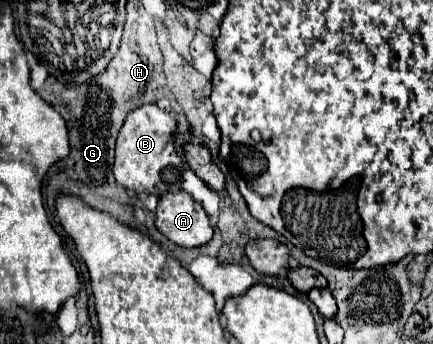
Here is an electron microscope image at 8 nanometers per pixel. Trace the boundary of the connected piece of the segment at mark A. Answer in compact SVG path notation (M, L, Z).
M184 190L166 192L156 210L156 228L174 244L182 248L196 248L206 244L214 230L204 208Z

